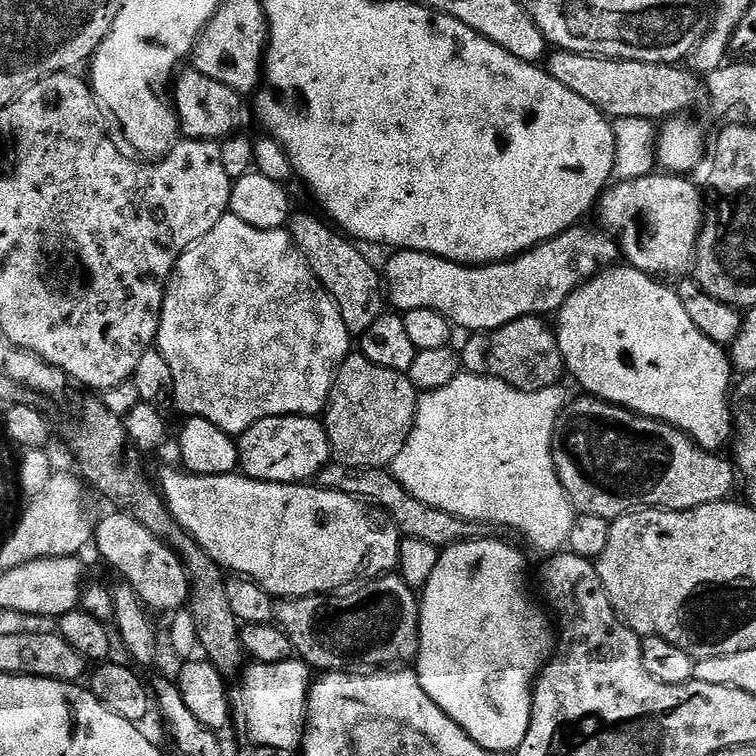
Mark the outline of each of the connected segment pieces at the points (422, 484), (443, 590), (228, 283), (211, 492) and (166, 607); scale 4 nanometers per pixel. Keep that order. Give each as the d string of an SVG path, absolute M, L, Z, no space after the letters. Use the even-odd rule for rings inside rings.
M461 371L460 375L454 378L454 382L446 382L446 386L442 386L442 390L423 393L417 399L414 426L410 430L402 450L398 450L398 458L394 458L394 462L390 466L392 477L410 495L418 498L418 502L426 502L426 506L446 510L446 514L454 514L458 518L479 522L481 525L483 525L482 523L501 524L504 528L513 528L514 531L521 532L534 547L541 548L544 554L559 553L567 545L570 530L574 526L578 515L558 478L554 458L552 457L552 435L556 429L560 413L563 412L565 404L569 403L570 400L570 396L567 396L562 389L563 387L557 386L546 390L538 390L537 392L523 392L506 382L495 380L493 376L476 376L473 372Z
M473 538L463 540L460 544L452 544L441 551L438 566L434 566L434 574L430 574L430 582L422 589L420 605L420 651L414 661L414 671L420 677L422 690L430 694L432 701L444 711L457 726L464 731L478 746L482 746L489 754L496 752L515 753L523 744L532 721L532 698L534 685L554 652L554 632L548 629L548 620L536 609L534 601L528 597L528 580L524 577L524 556L512 544L504 540L480 540Z
M229 214L221 218L218 226L210 230L210 234L206 234L198 243L191 244L181 254L179 262L176 263L174 278L168 281L168 286L164 290L164 305L155 347L162 354L162 358L166 358L171 372L174 373L174 408L184 412L185 417L206 418L206 422L214 422L214 426L218 426L229 436L239 438L250 426L262 422L262 418L319 417L328 407L328 395L332 389L332 383L336 380L336 369L350 355L348 343L350 343L350 337L346 330L346 322L342 322L342 314L334 298L318 282L314 270L310 270L306 258L292 241L292 235L284 228L258 230L254 226L249 226L247 222L242 222L242 218Z
M164 468L160 472L158 487L164 501L168 503L168 509L172 517L179 522L184 531L190 533L214 558L214 562L229 573L240 578L253 580L258 586L262 586L274 598L295 598L297 596L323 596L325 594L336 594L357 582L371 582L381 576L387 576L397 571L400 562L400 541L402 533L397 528L396 523L388 517L388 513L378 507L369 506L365 501L347 496L341 492L331 492L319 486L309 486L303 484L267 484L261 480L252 480L243 474L233 474L231 476L194 476L187 471L176 468Z
M116 510L111 514L113 516L97 523L94 533L94 548L100 551L101 558L120 575L123 583L130 585L140 595L149 609L167 614L183 609L190 599L190 585L188 571L178 553L168 544L163 544L157 536L150 534L142 522L127 512Z

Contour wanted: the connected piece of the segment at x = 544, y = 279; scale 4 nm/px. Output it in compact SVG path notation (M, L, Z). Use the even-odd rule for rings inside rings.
M577 226L566 230L560 236L542 242L536 248L513 256L510 260L501 260L499 264L469 266L456 264L453 260L444 260L441 256L431 256L429 252L397 251L388 260L386 268L386 296L397 313L410 310L433 308L442 314L448 323L457 329L465 328L468 334L491 334L497 328L506 326L523 316L547 317L547 312L559 313L560 307L568 301L570 294L578 290L588 280L593 280L600 272L607 272L621 259L620 247L607 232L599 227L584 228Z

